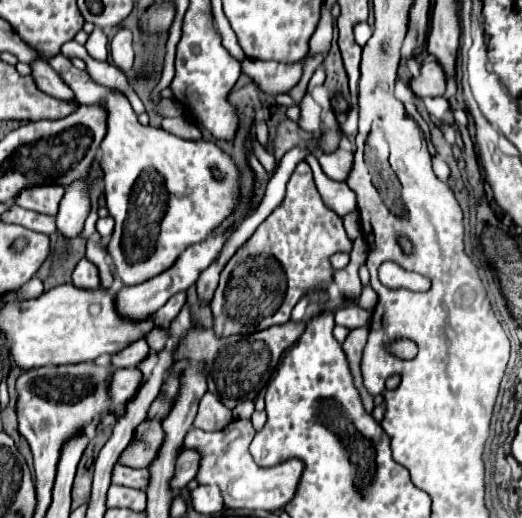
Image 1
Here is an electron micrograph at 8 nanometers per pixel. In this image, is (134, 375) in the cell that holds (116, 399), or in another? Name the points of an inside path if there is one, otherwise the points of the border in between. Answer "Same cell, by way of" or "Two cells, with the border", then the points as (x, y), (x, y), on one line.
Same cell, by way of (125, 393)

